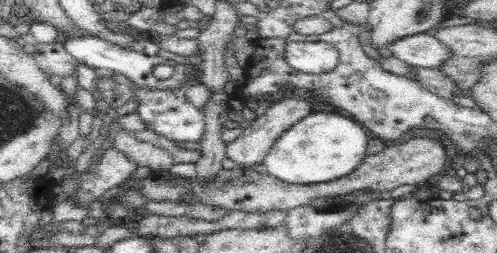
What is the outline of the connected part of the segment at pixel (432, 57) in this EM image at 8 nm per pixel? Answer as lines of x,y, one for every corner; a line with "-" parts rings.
430,32
397,39
386,48
393,57
411,67
440,70
441,63
450,57
450,50

